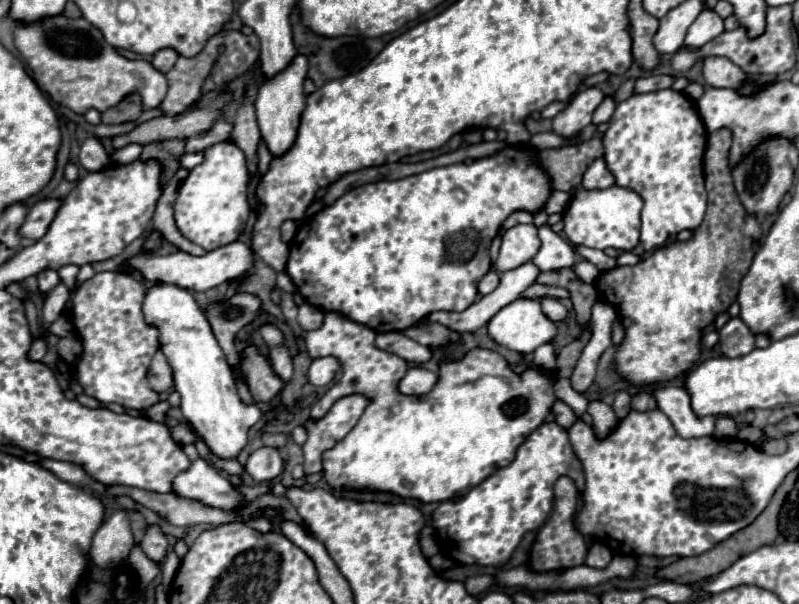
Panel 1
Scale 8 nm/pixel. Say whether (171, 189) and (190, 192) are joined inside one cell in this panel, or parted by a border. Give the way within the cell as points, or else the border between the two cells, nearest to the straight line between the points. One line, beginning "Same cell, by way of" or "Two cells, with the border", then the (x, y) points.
Two cells, with the border (189, 169), (189, 176), (184, 180), (182, 187), (179, 189), (179, 194), (174, 204), (174, 218), (176, 219), (178, 230), (188, 240), (201, 246)

